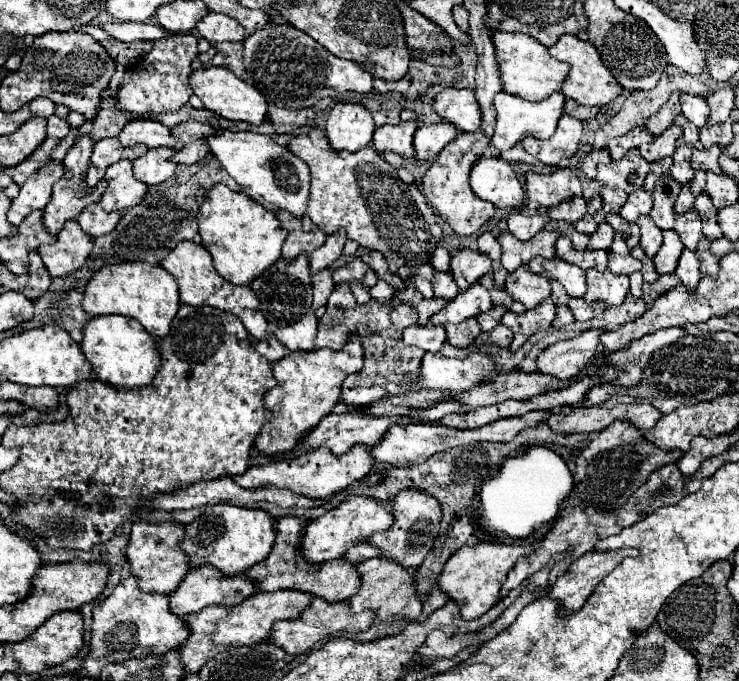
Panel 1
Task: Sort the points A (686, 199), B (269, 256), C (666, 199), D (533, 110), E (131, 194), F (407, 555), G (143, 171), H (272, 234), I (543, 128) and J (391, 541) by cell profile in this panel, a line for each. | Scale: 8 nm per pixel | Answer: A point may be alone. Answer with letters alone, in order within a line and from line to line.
A
B H
C
D I
E
F J
G

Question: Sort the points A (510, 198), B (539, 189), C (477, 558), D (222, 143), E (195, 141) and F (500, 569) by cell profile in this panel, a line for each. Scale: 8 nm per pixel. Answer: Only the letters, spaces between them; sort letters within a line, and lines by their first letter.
A
B
C F
D
E

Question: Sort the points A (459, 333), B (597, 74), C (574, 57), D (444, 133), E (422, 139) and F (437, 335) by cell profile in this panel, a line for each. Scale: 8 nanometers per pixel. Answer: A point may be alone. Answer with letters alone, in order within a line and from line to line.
A
B C
D E
F

